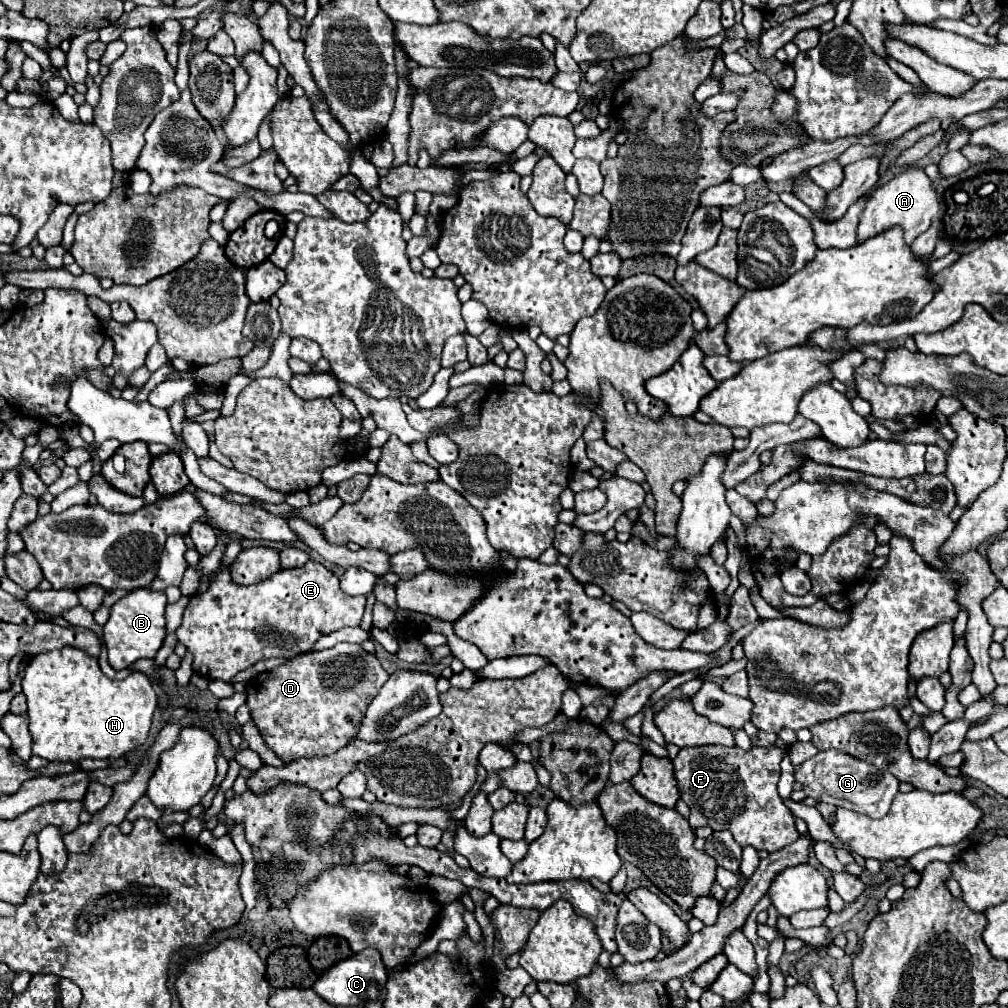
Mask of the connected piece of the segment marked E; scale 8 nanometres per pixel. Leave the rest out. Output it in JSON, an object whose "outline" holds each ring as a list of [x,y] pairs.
{"outline":[[[308,561],[304,567],[296,569],[282,569],[274,577],[260,581],[256,585],[236,585],[232,581],[230,565],[222,567],[210,577],[210,585],[204,593],[196,593],[190,597],[182,625],[176,629],[176,637],[182,645],[186,645],[186,651],[194,655],[192,669],[200,677],[206,679],[222,679],[226,683],[232,681],[232,677],[250,665],[270,659],[270,657],[294,657],[300,653],[306,653],[314,647],[314,643],[332,631],[338,631],[342,627],[356,627],[362,621],[366,597],[352,597],[346,595],[338,587],[336,575],[326,569],[318,561]]]}

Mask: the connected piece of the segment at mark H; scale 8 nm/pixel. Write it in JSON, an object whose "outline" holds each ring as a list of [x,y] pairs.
{"outline":[[[74,647],[40,653],[30,659],[22,679],[28,699],[32,753],[48,761],[82,761],[122,757],[140,747],[150,731],[158,697],[150,679],[132,671],[126,679],[106,677],[96,657]]]}

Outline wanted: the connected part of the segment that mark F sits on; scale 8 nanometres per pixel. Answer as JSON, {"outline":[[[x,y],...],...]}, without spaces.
{"outline":[[[724,745],[680,749],[672,759],[672,765],[680,799],[690,807],[690,827],[710,827],[714,831],[726,829],[742,847],[750,845],[768,853],[794,843],[800,837],[794,825],[794,815],[776,791],[782,755],[784,751],[776,745],[752,747],[750,751]]]}

